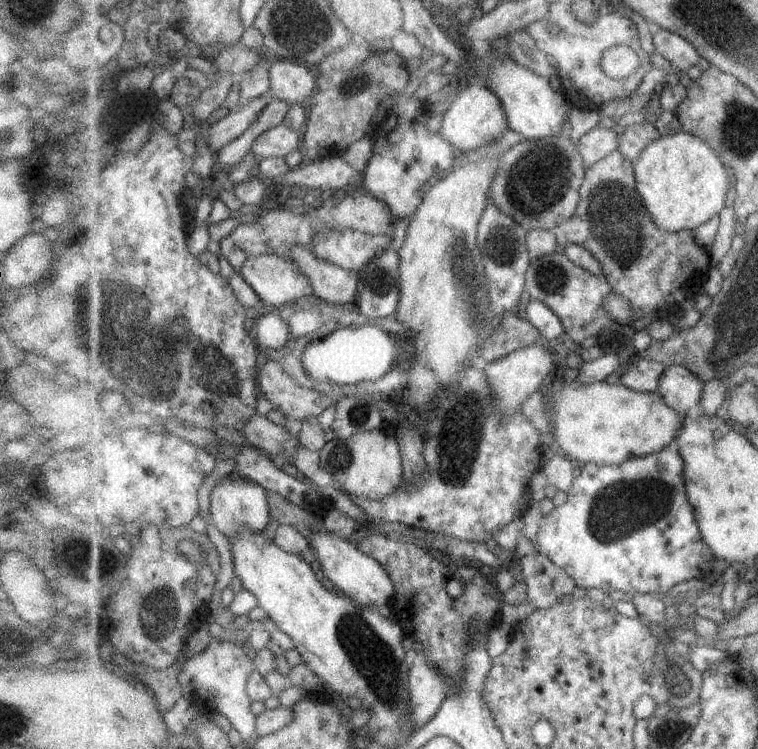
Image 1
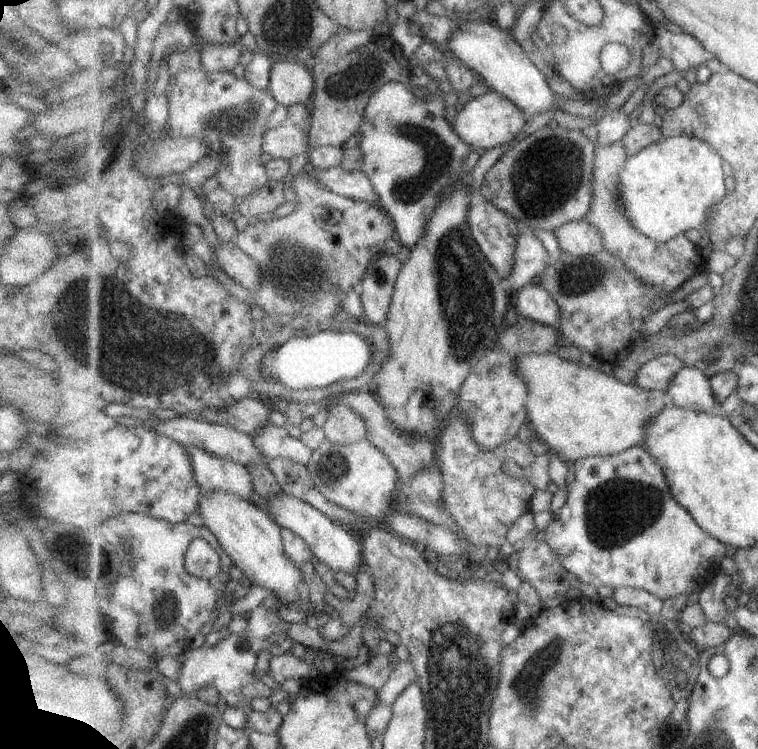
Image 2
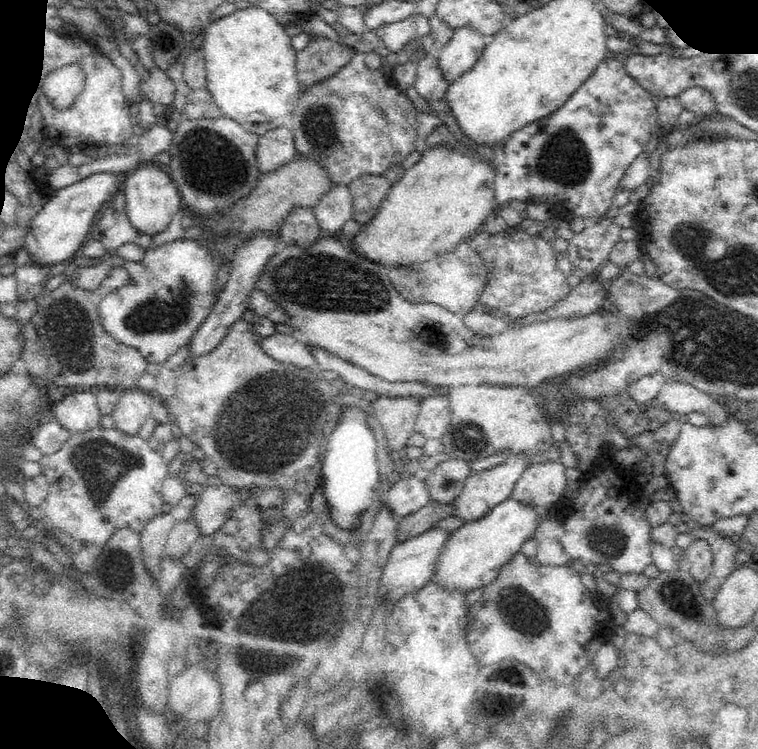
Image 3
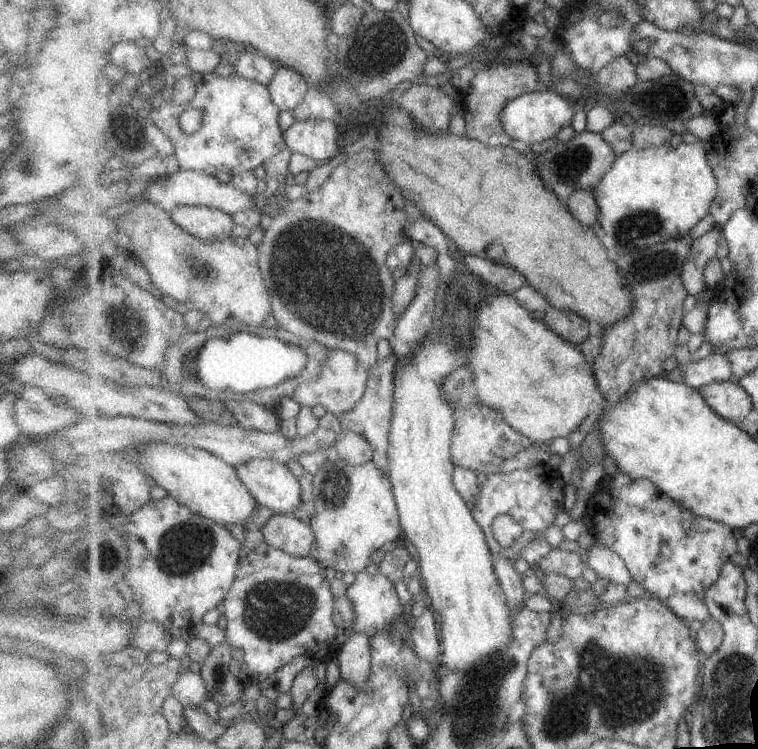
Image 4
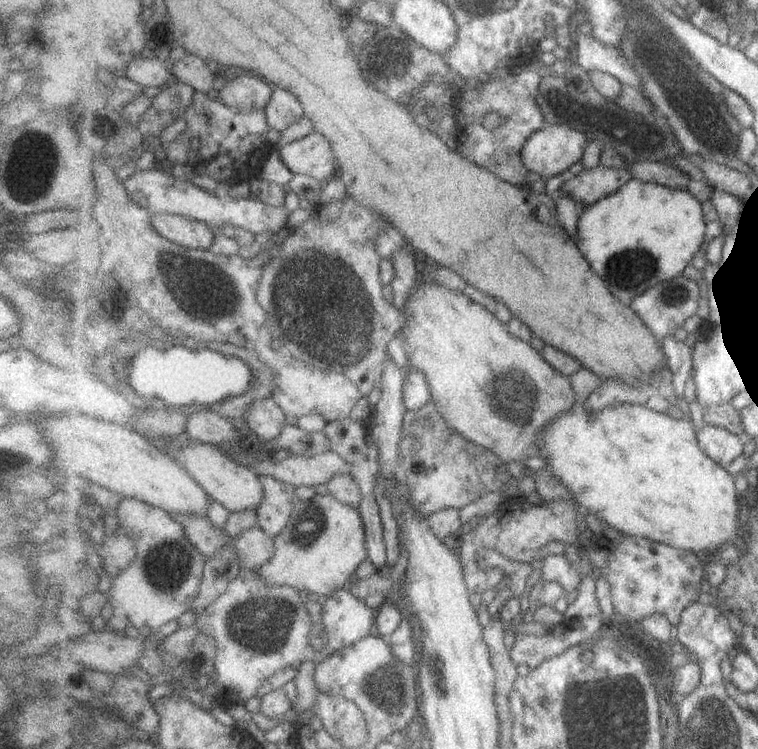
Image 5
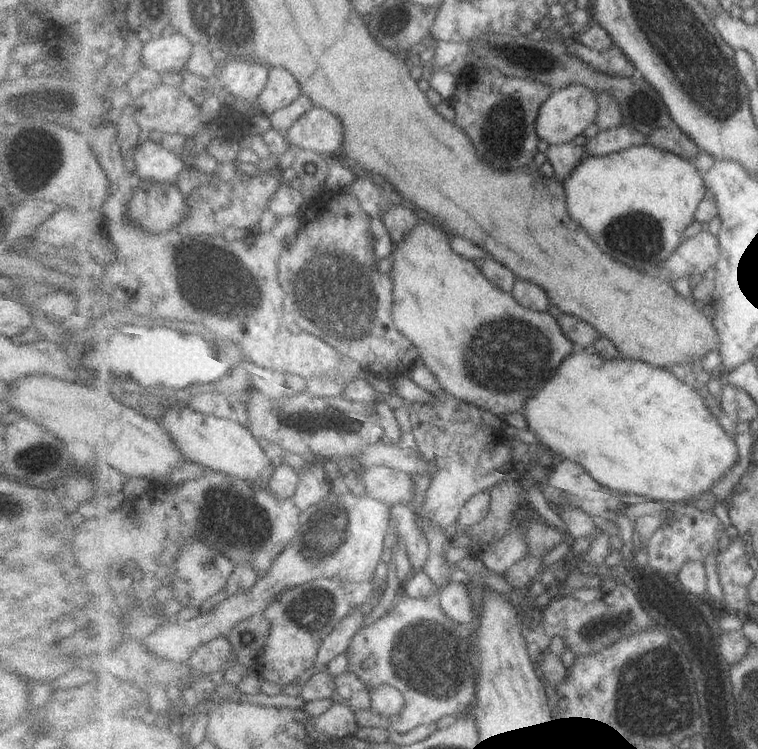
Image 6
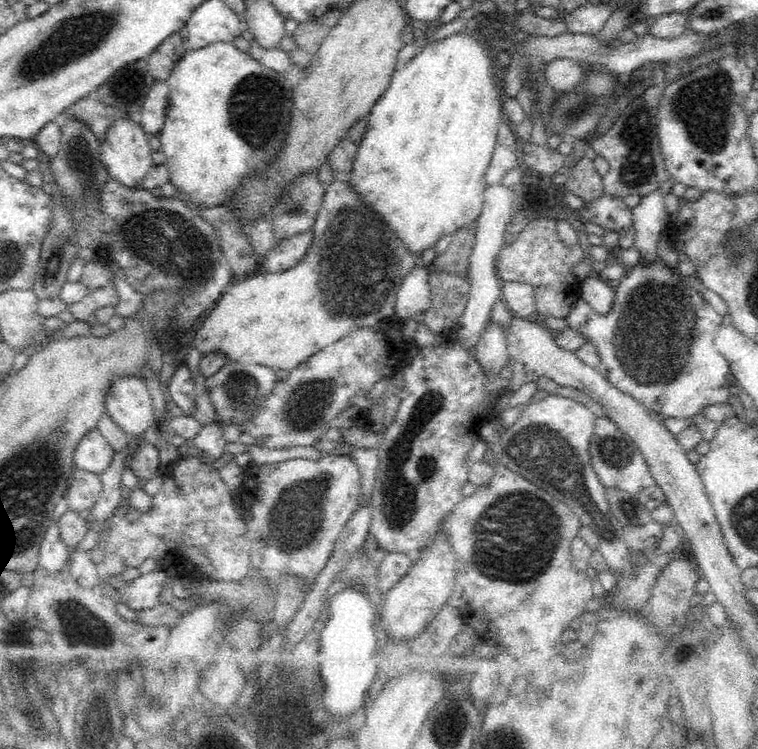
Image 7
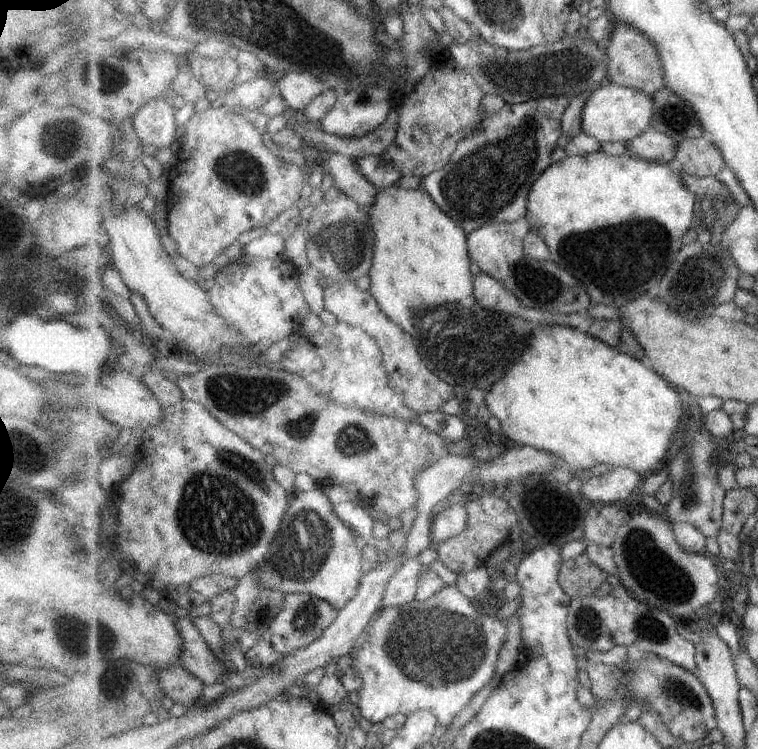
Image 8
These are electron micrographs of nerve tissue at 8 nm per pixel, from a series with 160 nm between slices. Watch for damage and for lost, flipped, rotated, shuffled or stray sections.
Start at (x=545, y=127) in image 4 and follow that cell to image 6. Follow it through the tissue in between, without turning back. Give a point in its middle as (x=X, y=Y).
(x=571, y=110)

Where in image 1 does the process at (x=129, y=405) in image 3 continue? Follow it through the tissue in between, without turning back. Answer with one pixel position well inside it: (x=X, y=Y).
(x=278, y=143)

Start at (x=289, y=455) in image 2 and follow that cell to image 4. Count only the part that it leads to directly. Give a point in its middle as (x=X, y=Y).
(x=254, y=416)

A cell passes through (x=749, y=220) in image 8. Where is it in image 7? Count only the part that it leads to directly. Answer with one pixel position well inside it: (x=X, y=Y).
(x=261, y=17)

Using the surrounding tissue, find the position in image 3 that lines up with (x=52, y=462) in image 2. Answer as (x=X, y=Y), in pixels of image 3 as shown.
(x=405, y=712)

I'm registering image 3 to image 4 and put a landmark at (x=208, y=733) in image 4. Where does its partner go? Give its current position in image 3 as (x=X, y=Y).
(x=700, y=608)

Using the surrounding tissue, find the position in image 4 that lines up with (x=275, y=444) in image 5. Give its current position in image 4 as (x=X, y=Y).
(x=295, y=425)

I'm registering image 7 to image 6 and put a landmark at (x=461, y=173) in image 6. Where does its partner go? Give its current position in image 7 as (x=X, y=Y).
(x=183, y=278)

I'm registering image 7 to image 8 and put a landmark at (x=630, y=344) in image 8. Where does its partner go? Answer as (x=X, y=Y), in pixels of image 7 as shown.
(x=356, y=123)

